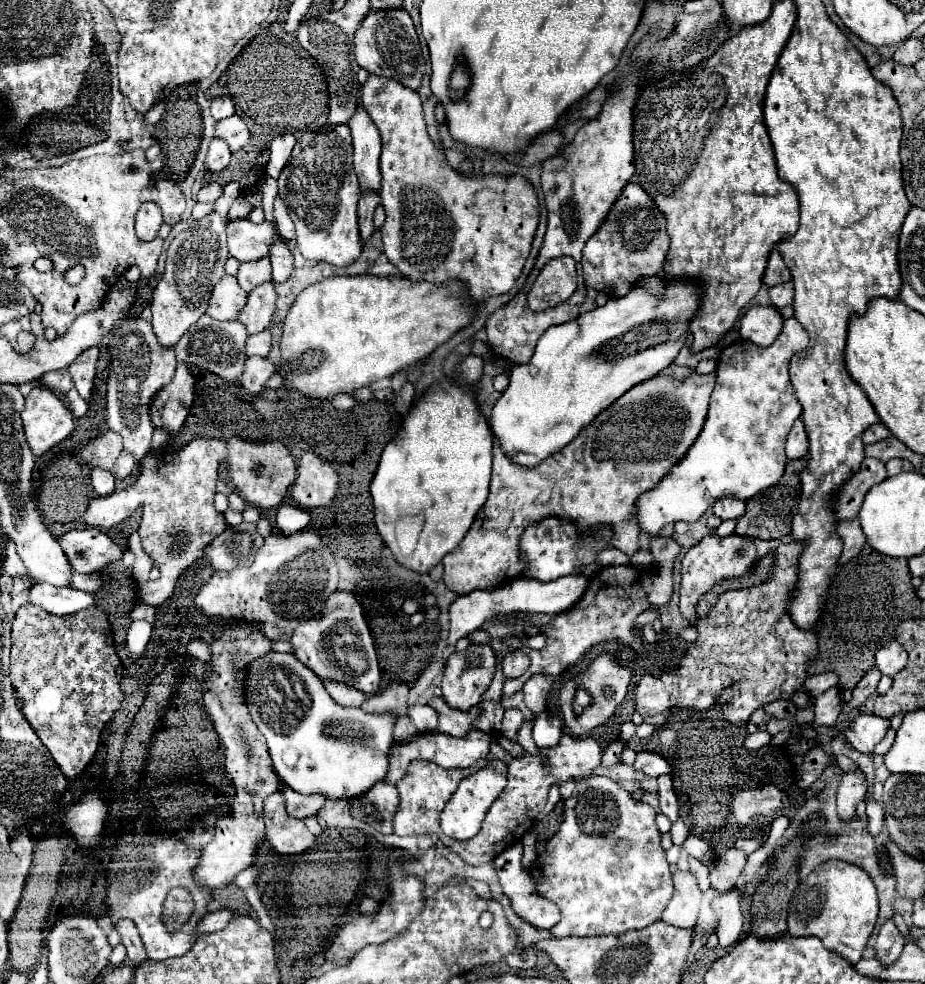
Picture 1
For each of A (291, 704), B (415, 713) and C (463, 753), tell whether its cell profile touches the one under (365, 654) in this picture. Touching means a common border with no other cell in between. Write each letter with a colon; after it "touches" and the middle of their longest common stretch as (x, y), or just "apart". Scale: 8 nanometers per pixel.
A: touches (306, 666)
B: apart
C: apart

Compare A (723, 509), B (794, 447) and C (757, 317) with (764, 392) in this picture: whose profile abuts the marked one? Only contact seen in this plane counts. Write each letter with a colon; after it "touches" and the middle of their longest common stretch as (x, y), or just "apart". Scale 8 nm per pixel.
A: touches (728, 497)
B: touches (786, 438)
C: touches (763, 346)

